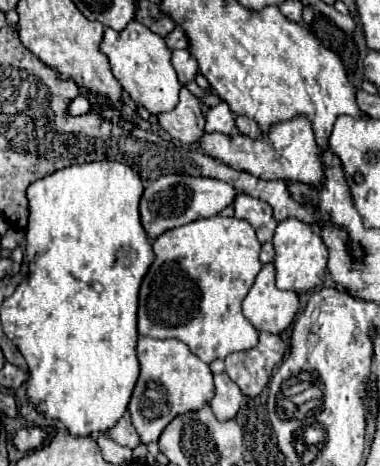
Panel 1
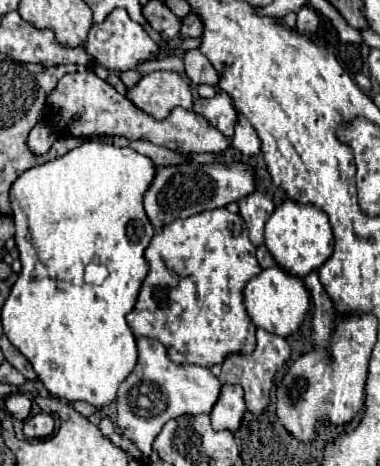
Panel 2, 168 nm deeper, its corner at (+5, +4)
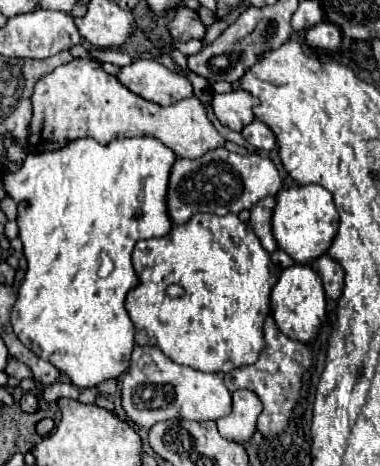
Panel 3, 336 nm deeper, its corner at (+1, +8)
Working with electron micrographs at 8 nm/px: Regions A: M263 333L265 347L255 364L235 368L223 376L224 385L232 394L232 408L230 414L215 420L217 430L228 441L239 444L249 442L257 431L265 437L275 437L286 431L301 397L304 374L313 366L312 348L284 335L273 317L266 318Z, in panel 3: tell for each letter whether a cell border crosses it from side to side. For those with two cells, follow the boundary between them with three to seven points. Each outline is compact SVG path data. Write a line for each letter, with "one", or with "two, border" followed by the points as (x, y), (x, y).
A: two, border (231, 393), (236, 389), (249, 389), (261, 401), (262, 408), (256, 420), (257, 430)

